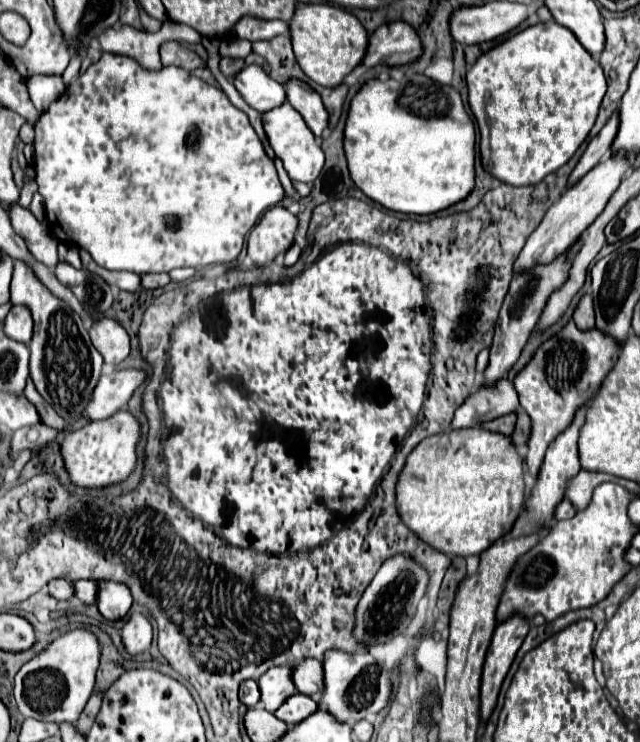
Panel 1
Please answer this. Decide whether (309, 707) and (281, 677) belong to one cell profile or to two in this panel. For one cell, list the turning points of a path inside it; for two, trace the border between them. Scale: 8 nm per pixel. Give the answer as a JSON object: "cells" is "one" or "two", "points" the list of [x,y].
{"cells":"two","points":[[275,713],[277,712],[277,709],[279,707],[283,706],[283,703],[285,703],[285,701],[287,701],[289,697],[296,695],[298,692]]}

